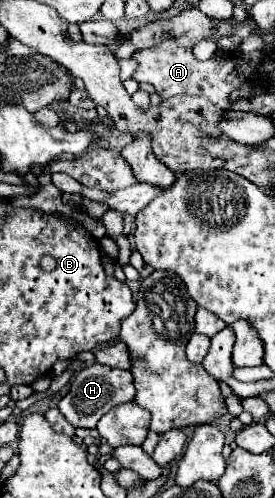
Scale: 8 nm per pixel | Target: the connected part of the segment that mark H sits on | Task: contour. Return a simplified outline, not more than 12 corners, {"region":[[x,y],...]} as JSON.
{"region":[[94,363],[76,373],[58,409],[92,429],[136,395],[130,371]]}

